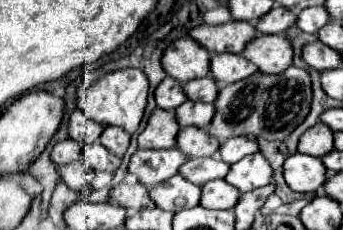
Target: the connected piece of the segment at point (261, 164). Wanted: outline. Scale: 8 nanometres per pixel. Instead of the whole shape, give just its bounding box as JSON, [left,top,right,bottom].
[225,153,273,193]

